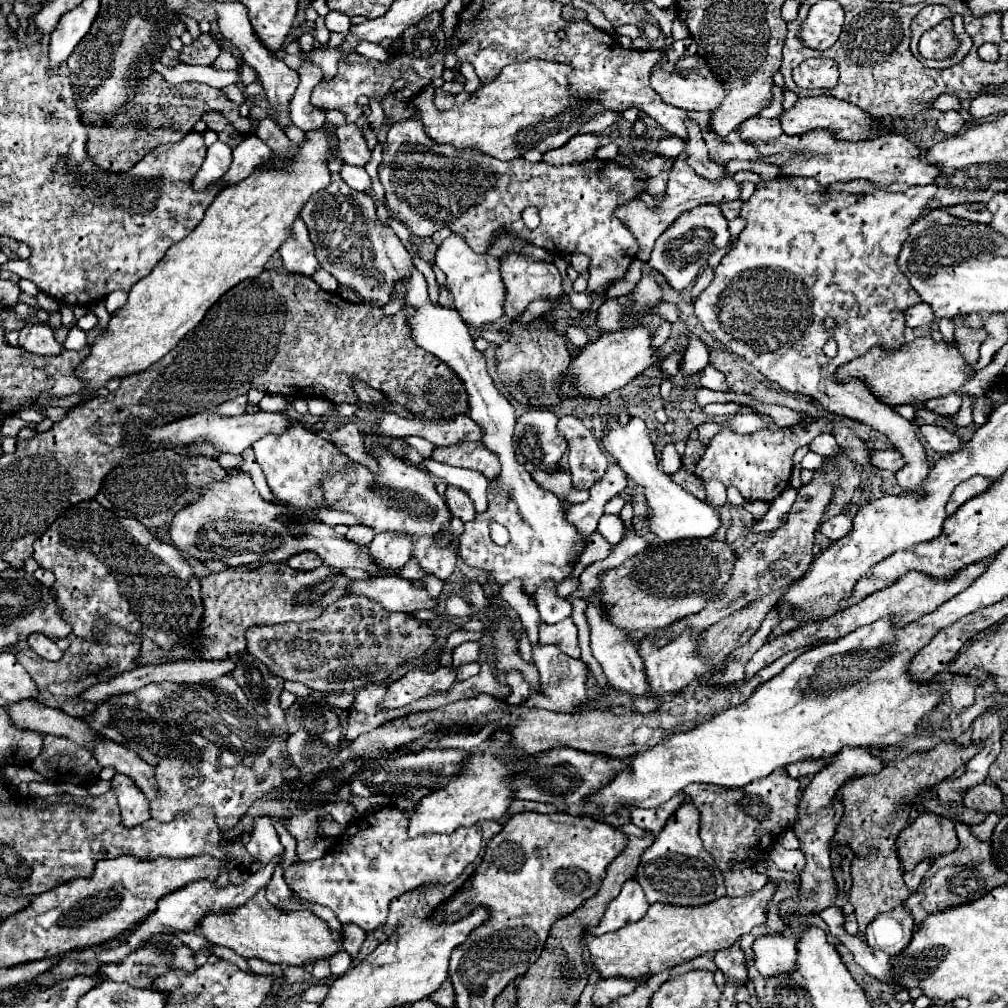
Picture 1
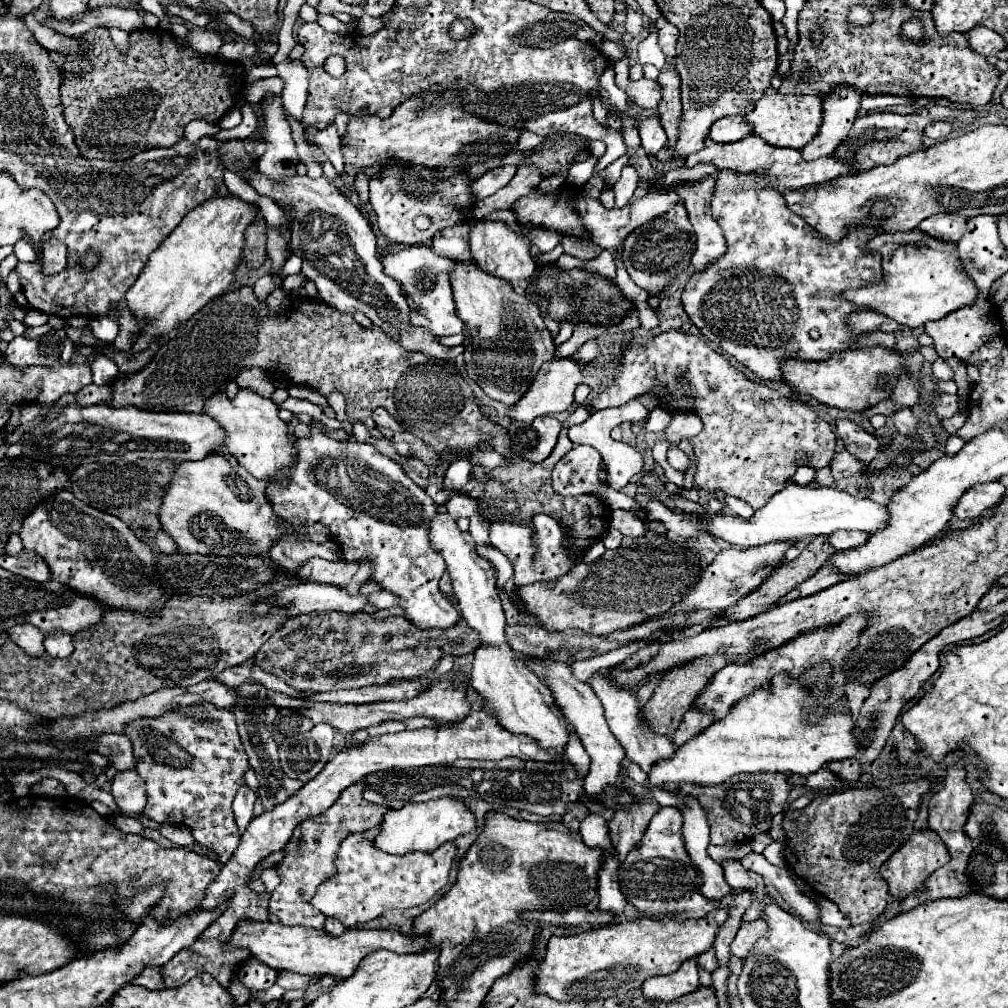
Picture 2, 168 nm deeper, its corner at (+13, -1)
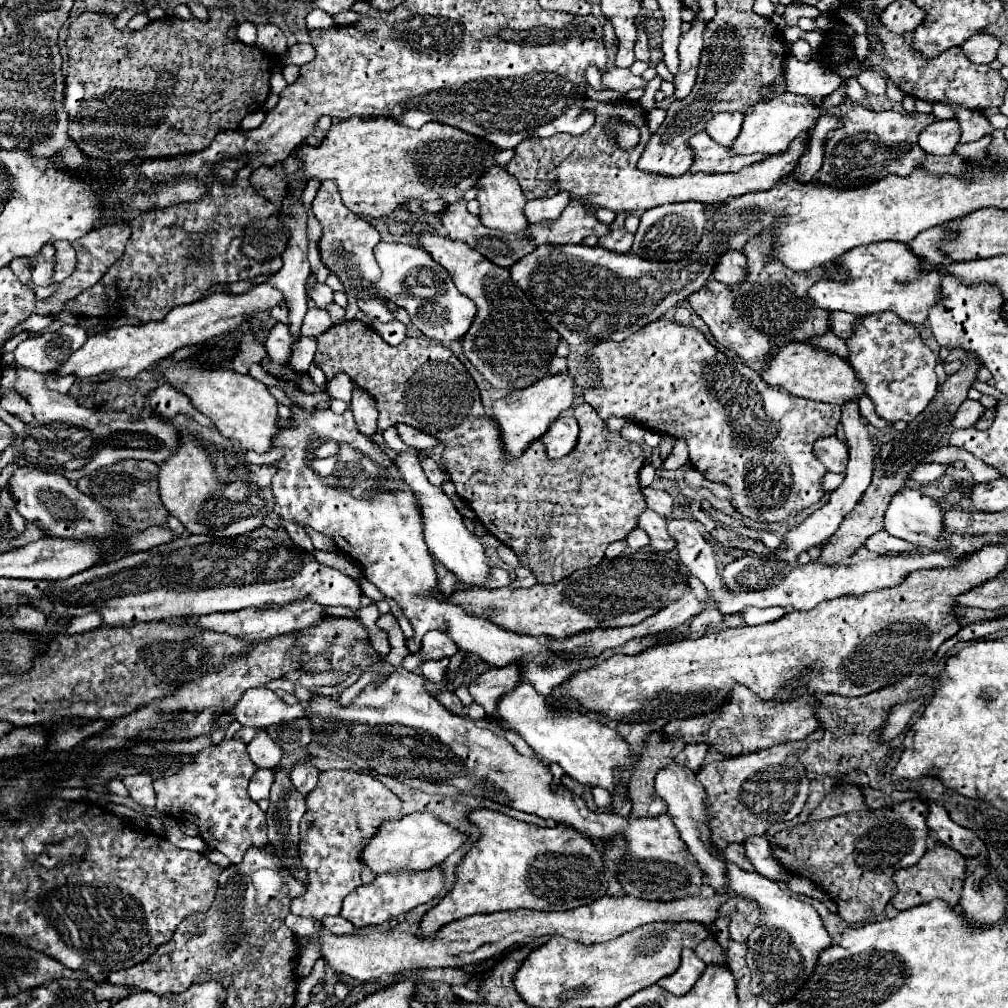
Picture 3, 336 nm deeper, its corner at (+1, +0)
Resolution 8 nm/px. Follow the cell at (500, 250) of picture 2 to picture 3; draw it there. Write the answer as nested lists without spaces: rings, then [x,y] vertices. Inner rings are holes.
[[[489,167],[475,183],[479,189],[477,201],[481,207],[481,223],[489,229],[523,233],[527,219],[523,207],[527,199],[521,193],[519,183],[503,167]]]

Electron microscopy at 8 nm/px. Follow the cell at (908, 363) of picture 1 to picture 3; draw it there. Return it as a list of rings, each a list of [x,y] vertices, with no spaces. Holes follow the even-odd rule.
[[[787,343],[783,347],[773,347],[771,361],[763,367],[761,379],[771,387],[785,387],[791,395],[821,403],[843,405],[845,401],[859,399],[863,395],[863,385],[859,385],[859,379],[855,379],[851,367],[847,367],[847,359],[827,355],[825,351],[813,351],[805,343]]]

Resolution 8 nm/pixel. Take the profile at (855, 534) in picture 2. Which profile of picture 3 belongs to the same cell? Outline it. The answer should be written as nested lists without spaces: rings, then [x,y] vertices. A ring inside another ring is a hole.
[[[879,531],[875,535],[871,535],[871,539],[867,539],[865,547],[877,555],[887,555],[887,553],[909,553],[909,551],[917,551],[915,545],[897,539],[893,535],[889,535],[887,531]]]

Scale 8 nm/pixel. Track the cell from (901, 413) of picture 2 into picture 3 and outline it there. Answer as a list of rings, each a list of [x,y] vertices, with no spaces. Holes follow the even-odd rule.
[[[895,313],[867,315],[853,325],[853,335],[845,341],[849,349],[849,365],[863,383],[865,395],[873,401],[875,411],[887,423],[913,421],[937,393],[937,353],[921,339],[915,325],[901,321]]]

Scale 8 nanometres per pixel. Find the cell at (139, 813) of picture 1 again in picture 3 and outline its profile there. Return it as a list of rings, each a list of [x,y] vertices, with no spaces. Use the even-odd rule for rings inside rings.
[[[135,775],[135,777],[123,777],[123,783],[129,791],[129,795],[145,807],[155,807],[155,791],[153,791],[153,777],[151,775]]]

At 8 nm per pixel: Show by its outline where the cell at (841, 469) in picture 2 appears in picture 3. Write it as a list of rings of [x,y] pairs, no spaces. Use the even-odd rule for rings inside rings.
[[[835,435],[817,439],[813,445],[813,453],[825,465],[827,471],[845,473],[845,469],[847,469],[847,447]]]

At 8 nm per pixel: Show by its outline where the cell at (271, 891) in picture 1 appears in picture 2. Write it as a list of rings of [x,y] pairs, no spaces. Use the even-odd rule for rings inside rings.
[[[243,786],[243,788],[237,792],[235,800],[233,800],[233,812],[235,812],[237,826],[239,826],[239,834],[245,832],[247,824],[249,824],[251,818],[253,818],[253,804],[255,804],[255,800],[257,800],[257,796],[255,796],[247,786]]]

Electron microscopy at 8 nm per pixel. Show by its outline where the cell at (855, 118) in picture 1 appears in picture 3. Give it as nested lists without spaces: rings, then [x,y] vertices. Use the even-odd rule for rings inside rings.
[[[793,93],[777,95],[773,101],[767,103],[755,103],[745,111],[743,127],[733,145],[729,147],[731,155],[751,155],[751,153],[763,153],[763,155],[775,155],[789,147],[789,143],[801,133],[813,129],[815,121],[821,117],[821,109],[807,97],[799,97]]]

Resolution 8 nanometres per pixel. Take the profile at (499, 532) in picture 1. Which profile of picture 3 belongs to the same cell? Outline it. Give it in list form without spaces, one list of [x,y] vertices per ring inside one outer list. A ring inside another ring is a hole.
[[[611,417],[605,421],[605,427],[607,427],[607,435],[621,435],[621,429],[623,425],[627,425],[629,421],[627,419],[619,419],[619,417]]]

